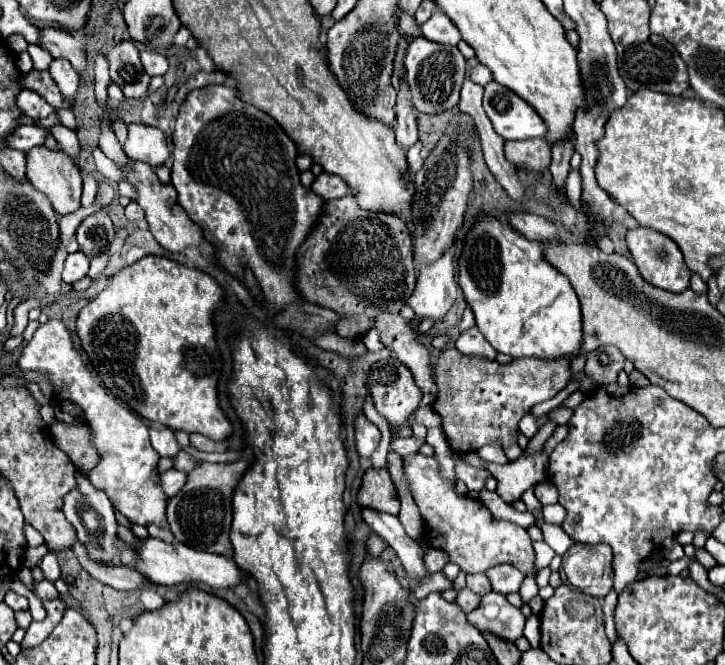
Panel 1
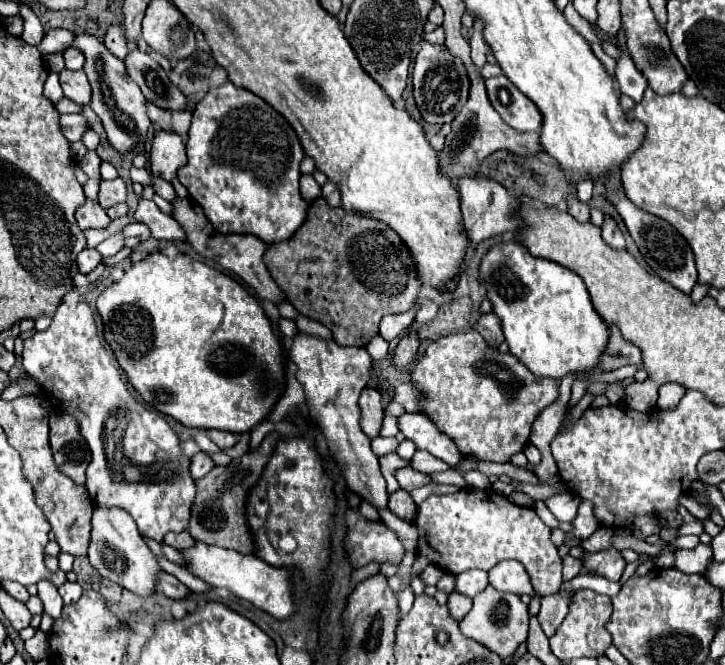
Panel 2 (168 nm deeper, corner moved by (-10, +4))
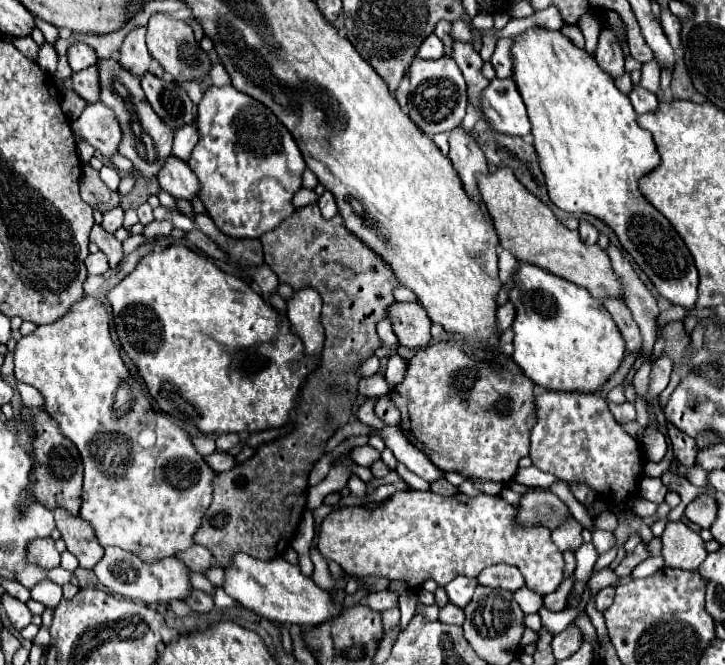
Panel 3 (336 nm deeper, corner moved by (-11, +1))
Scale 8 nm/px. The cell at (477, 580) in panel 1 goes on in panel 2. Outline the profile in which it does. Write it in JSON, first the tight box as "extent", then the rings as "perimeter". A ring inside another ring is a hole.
{"extent":[456,570,488,598],"perimeter":[[[466,570],[456,576],[456,590],[468,594],[470,598],[482,592],[488,586],[488,572],[484,570]]]}

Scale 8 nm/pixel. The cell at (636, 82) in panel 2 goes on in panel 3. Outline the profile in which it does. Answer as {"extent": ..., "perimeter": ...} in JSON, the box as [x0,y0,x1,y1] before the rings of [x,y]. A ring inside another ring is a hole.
{"extent":[629,89,659,115],"perimeter":[[[635,89],[635,93],[629,95],[629,99],[631,99],[631,103],[633,103],[637,115],[657,111],[657,107],[659,107],[659,99],[657,99],[657,95],[653,95],[653,93],[645,91],[645,89]]]}

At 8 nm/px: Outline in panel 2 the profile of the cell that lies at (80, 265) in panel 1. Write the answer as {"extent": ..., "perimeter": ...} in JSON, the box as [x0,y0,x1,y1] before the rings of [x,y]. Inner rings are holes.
{"extent":[76,248,102,274],"perimeter":[[[84,248],[84,250],[78,254],[76,264],[78,264],[78,270],[80,270],[82,274],[90,274],[90,272],[100,264],[100,260],[102,260],[102,256],[100,256],[94,248]]]}

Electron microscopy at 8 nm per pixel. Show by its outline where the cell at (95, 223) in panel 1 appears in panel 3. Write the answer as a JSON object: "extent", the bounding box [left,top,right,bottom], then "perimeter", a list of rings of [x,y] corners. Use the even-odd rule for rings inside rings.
{"extent":[103,207,123,233],"perimeter":[[[115,207],[115,209],[111,209],[111,211],[107,211],[105,215],[103,215],[103,229],[107,231],[107,233],[115,233],[121,225],[123,225],[123,209],[121,207]]]}

